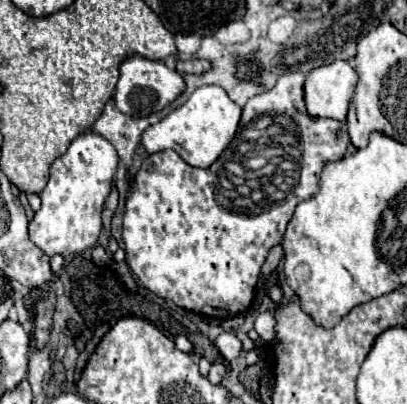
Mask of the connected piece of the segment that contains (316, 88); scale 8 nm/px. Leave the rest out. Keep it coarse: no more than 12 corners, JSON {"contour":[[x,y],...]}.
{"contour":[[347,61],[305,79],[309,115],[345,121],[357,85]]}

